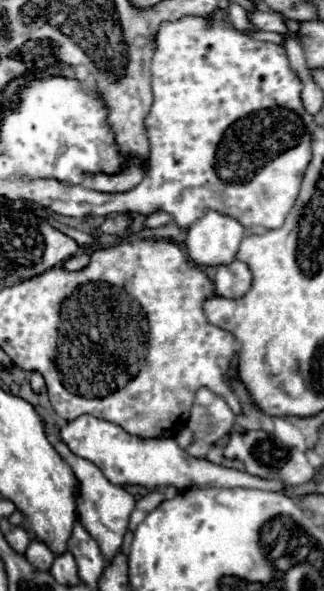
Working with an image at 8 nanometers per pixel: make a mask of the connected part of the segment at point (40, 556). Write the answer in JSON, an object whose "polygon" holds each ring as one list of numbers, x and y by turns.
{"polygon":[[32,539,28,551,26,551,26,559,38,569,38,571,50,571,52,561,54,561,54,553,40,541]]}

